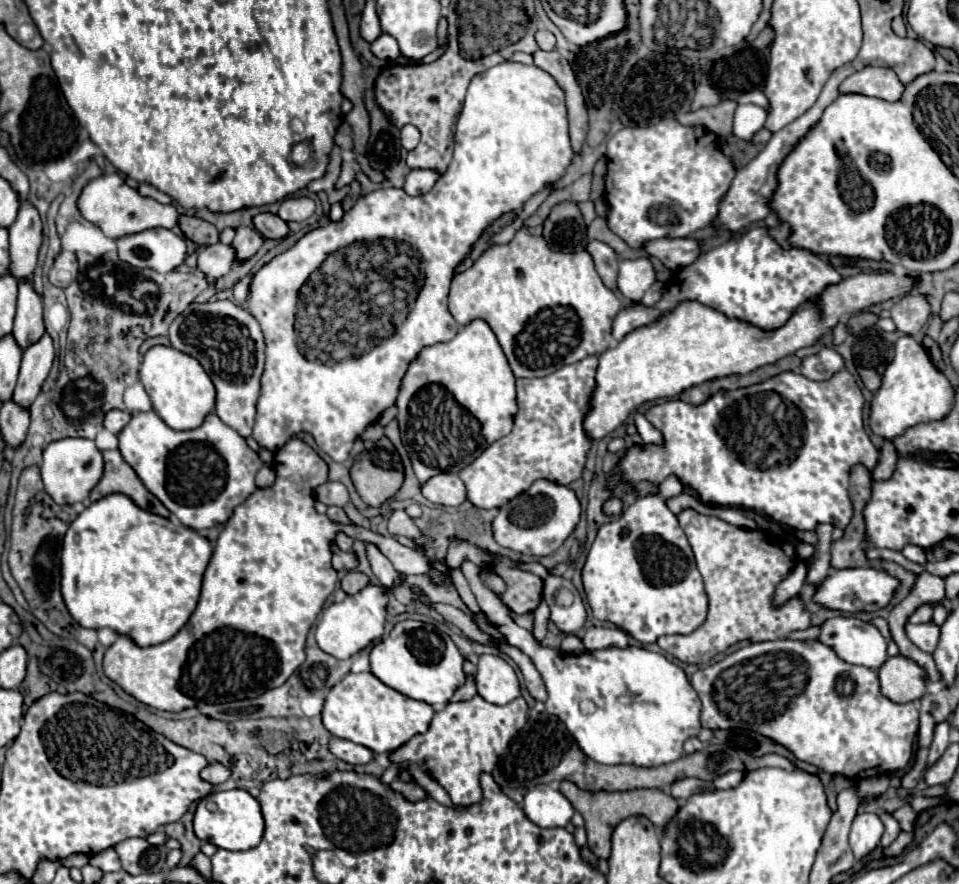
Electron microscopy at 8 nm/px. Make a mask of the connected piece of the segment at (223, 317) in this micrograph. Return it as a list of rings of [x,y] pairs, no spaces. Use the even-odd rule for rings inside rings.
[[[214,300],[204,304],[192,302],[174,318],[168,338],[172,348],[194,356],[212,378],[216,386],[214,412],[218,418],[234,428],[240,436],[248,438],[254,426],[260,376],[264,370],[264,338],[256,318],[230,300]]]

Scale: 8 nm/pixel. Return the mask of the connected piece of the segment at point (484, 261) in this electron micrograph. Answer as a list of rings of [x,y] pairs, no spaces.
[[[520,228],[512,242],[488,248],[468,270],[458,272],[452,278],[448,306],[454,320],[462,326],[476,318],[488,322],[516,378],[548,376],[564,364],[572,364],[586,356],[608,350],[616,344],[610,330],[616,314],[622,308],[616,294],[602,284],[586,250],[572,254],[554,252],[548,248],[542,236],[532,236],[526,228]]]

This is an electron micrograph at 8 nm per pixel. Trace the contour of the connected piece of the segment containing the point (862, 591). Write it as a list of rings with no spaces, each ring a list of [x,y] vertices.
[[[848,568],[848,570],[834,570],[822,584],[816,586],[814,602],[828,608],[828,610],[840,610],[840,612],[876,612],[884,608],[894,590],[898,586],[898,580],[888,576],[882,570],[872,568]]]

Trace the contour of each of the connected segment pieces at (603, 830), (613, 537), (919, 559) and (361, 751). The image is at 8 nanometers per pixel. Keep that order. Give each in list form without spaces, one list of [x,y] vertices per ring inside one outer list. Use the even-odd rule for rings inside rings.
[[[562,780],[558,784],[558,790],[570,800],[576,812],[582,814],[584,828],[588,832],[588,846],[598,858],[610,856],[610,834],[620,820],[634,814],[642,814],[648,820],[652,820],[658,828],[664,828],[670,816],[674,816],[674,812],[678,810],[678,802],[670,794],[658,788],[634,788],[634,790],[624,790],[624,792],[588,792],[588,790],[580,790],[574,782]]]
[[[670,476],[658,486],[656,494],[638,498],[620,518],[612,518],[608,524],[604,524],[598,530],[598,536],[588,552],[582,570],[584,590],[594,618],[624,628],[630,636],[634,636],[644,644],[656,642],[656,638],[664,634],[694,632],[706,618],[706,610],[708,610],[702,576],[696,568],[692,548],[686,540],[684,530],[678,524],[676,514],[672,514],[670,508],[666,506],[666,502],[680,492],[682,492],[682,484],[678,484],[678,480]]]
[[[906,546],[906,548],[902,550],[902,554],[904,554],[908,560],[912,560],[912,562],[916,562],[916,564],[920,564],[920,566],[926,566],[926,564],[928,564],[926,552],[924,552],[922,548],[918,548],[918,546]]]
[[[330,738],[328,742],[328,750],[350,764],[366,764],[372,760],[372,752],[360,744],[354,744],[350,740],[342,740],[342,738]]]

